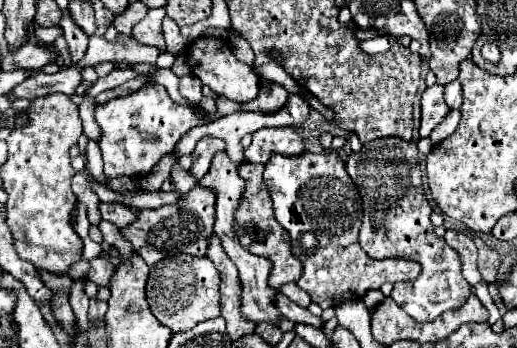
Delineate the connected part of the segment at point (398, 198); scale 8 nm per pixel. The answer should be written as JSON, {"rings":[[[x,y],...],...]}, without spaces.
{"rings":[[[379,138],[373,142],[367,142],[359,152],[353,152],[347,160],[347,172],[353,176],[353,182],[359,188],[361,200],[363,200],[363,224],[359,230],[359,244],[371,258],[409,258],[417,264],[421,264],[421,274],[415,280],[407,280],[403,284],[395,284],[391,298],[413,318],[419,322],[431,322],[437,316],[441,316],[447,310],[459,308],[465,304],[467,296],[471,294],[469,282],[461,276],[461,262],[457,252],[447,246],[447,242],[433,234],[433,224],[429,220],[431,216],[431,204],[425,198],[423,186],[421,186],[421,170],[419,170],[419,156],[417,146],[413,148],[413,142],[405,142],[399,138]]]}

